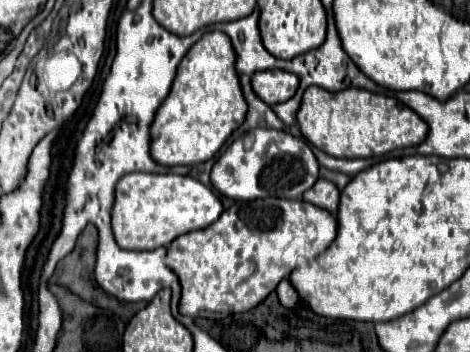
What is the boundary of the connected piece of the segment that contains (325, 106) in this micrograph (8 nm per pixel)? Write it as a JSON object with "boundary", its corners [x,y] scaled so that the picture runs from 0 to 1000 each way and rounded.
{"boundary":[[[660,244],[647,261],[630,341],[655,403],[715,449],[813,443],[843,420],[889,415],[906,398],[902,386],[911,381],[911,352],[894,330],[885,330],[877,307],[843,278],[766,250],[702,261],[677,244]]]}

